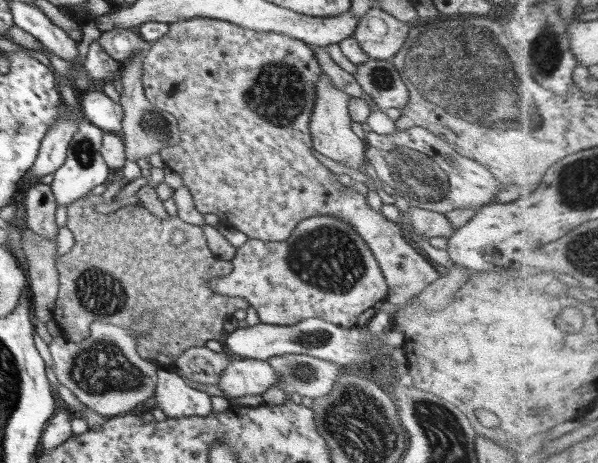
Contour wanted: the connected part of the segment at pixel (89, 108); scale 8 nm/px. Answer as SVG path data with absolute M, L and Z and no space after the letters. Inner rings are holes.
M91 88L79 94L80 105L87 120L98 126L101 131L121 134L124 110L121 104L115 103L101 91Z

